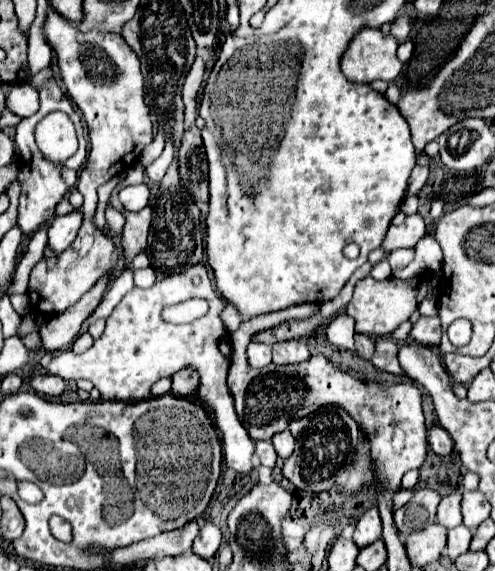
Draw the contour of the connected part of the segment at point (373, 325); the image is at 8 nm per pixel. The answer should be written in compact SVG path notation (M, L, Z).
M426 274L410 280L398 280L398 278L374 280L372 276L368 276L356 284L354 296L346 306L346 314L356 320L356 332L368 336L390 336L398 328L398 324L410 318L410 314L434 288L436 286L430 284L430 278Z

